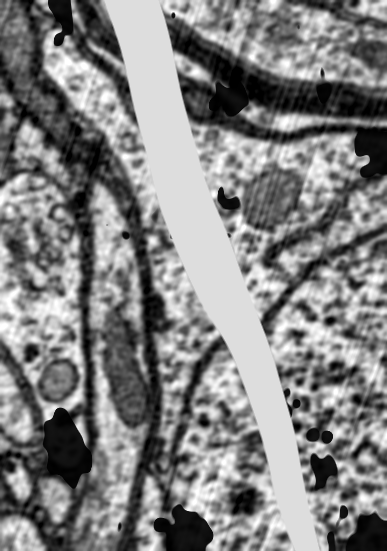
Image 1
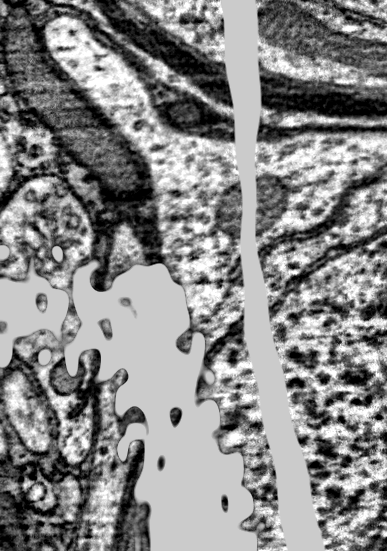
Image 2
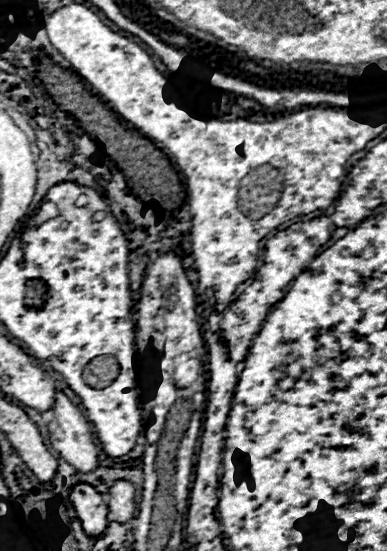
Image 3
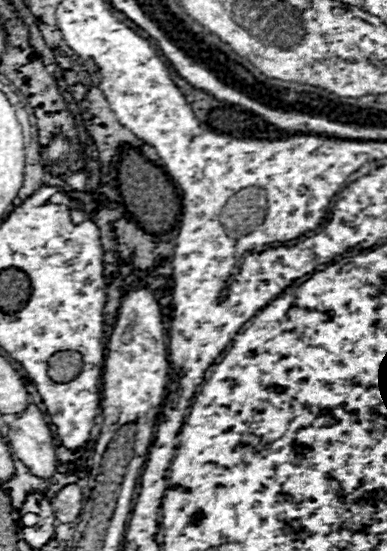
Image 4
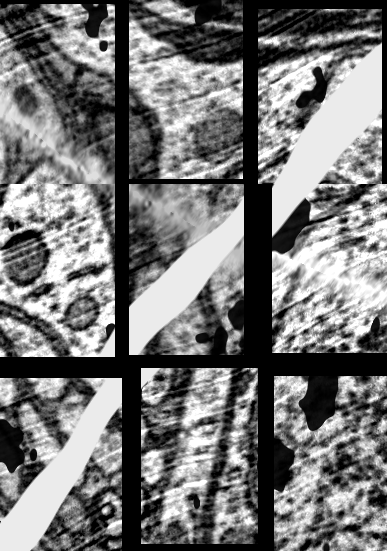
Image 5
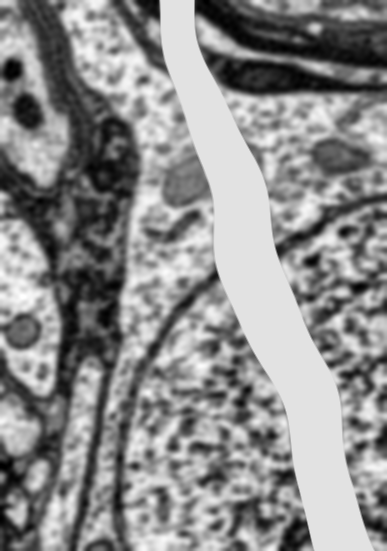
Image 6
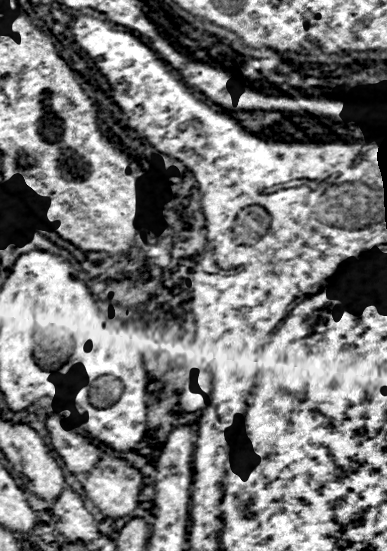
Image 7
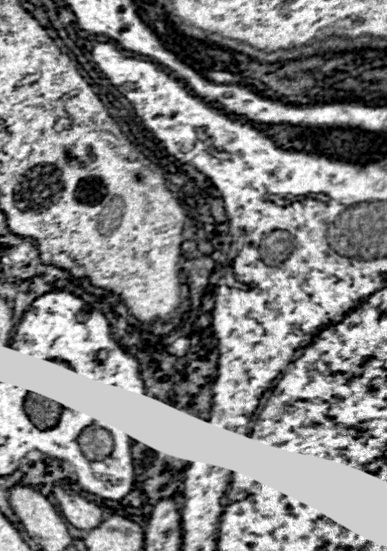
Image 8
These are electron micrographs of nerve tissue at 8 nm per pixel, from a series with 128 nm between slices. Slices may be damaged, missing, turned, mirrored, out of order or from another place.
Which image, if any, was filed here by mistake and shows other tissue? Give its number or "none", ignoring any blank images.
none

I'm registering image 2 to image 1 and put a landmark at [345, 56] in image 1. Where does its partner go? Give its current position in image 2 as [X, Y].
[343, 59]

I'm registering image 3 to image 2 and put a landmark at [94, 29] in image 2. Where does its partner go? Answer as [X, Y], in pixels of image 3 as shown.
[102, 24]

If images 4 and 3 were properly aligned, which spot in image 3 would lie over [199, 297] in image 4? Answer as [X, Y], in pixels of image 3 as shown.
[227, 283]

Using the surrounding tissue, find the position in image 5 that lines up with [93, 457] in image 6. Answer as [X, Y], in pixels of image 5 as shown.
[225, 449]

